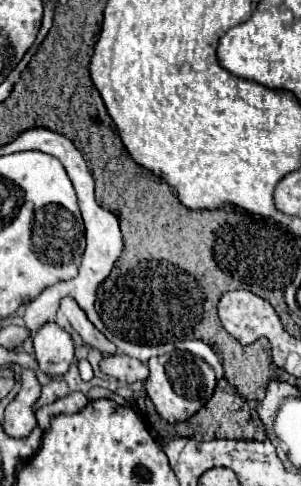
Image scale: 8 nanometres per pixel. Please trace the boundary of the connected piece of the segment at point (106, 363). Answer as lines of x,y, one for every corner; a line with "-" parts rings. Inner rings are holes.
112,355
108,359
102,361
102,371
118,381
126,381
126,383
136,383
136,381
146,381
150,371
148,367
138,361
132,359
128,355

